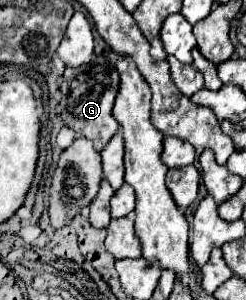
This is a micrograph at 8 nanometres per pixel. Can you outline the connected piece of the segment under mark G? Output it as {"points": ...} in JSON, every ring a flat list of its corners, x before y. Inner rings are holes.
{"points":[[96,56,92,62,84,64,84,66,66,68,64,82,68,84,66,108,60,114,64,126,72,128,78,136,92,140,94,148,98,152,102,152,104,146,110,142,110,138,118,130,118,122,112,118,112,106,114,106,118,82,120,82,118,70,104,56]]}

